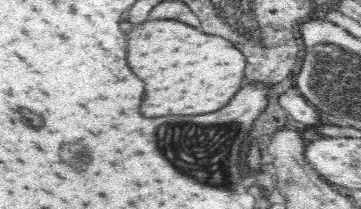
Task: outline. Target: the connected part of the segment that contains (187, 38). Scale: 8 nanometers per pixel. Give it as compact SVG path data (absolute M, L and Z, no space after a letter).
M159 19L144 21L128 33L128 65L144 81L144 95L140 111L144 117L164 115L204 115L222 109L232 95L240 89L244 80L246 57L230 41L218 35L204 35L194 27L180 21Z

